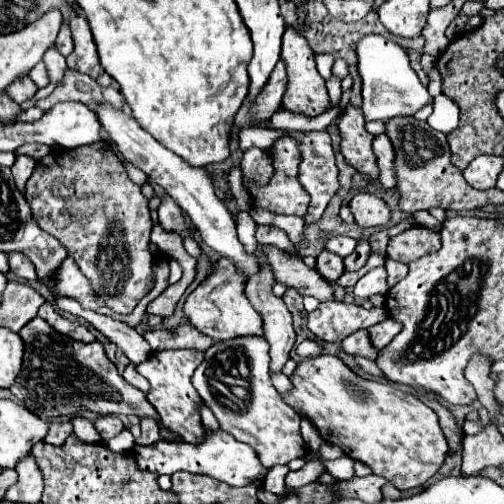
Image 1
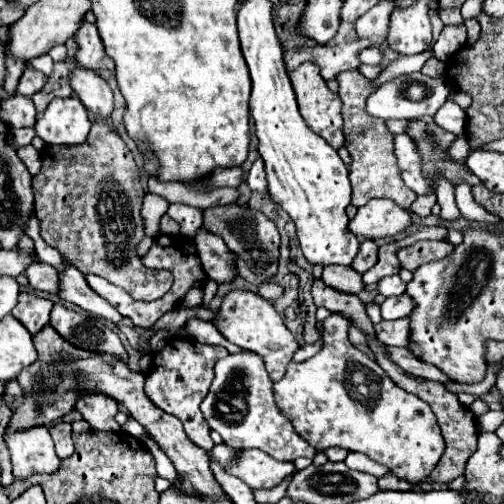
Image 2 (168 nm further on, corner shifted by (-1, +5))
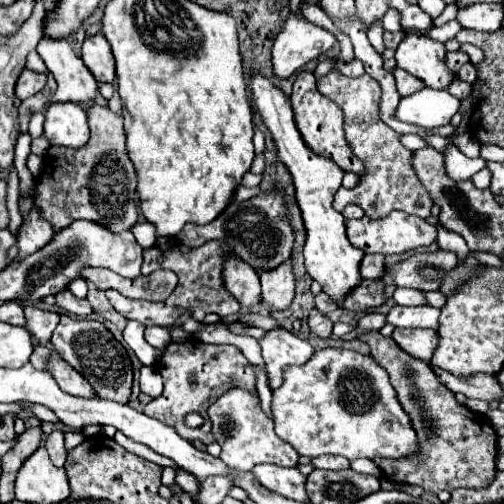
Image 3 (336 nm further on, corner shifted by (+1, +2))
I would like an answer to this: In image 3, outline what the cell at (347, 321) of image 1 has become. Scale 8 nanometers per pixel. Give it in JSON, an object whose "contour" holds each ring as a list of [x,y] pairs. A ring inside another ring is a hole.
{"contour":[[[324,348],[302,366],[284,368],[284,382],[272,392],[272,420],[276,434],[292,444],[300,456],[318,458],[322,454],[338,454],[348,460],[356,458],[406,458],[420,452],[420,442],[400,406],[396,392],[382,366],[372,356],[362,356],[348,348]]]}

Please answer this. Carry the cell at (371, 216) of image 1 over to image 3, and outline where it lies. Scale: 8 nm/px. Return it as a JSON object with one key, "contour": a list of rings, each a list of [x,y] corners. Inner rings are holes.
{"contour":[[[394,210],[388,216],[378,218],[378,220],[370,218],[370,216],[362,216],[358,220],[346,220],[346,234],[348,234],[348,240],[350,240],[352,246],[356,246],[364,252],[380,252],[380,254],[398,254],[398,252],[404,252],[404,250],[420,248],[420,246],[430,246],[436,240],[436,228],[432,224],[428,224],[426,220],[422,220],[418,216],[410,216],[406,212],[400,212],[400,210]]]}

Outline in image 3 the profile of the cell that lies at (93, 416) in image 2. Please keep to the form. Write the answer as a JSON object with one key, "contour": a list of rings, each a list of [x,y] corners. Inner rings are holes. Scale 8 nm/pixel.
{"contour":[[[52,352],[52,358],[48,362],[48,372],[54,376],[54,380],[58,382],[58,386],[70,394],[70,396],[78,396],[78,398],[96,398],[94,388],[88,384],[88,380],[76,372],[70,364],[66,364],[58,352]]]}

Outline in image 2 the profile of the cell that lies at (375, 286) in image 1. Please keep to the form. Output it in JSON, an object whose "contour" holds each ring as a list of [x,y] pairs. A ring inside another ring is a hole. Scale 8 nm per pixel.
{"contour":[[[392,275],[392,277],[384,277],[378,281],[378,291],[386,297],[394,297],[394,295],[402,295],[406,289],[406,283],[398,277],[398,275]]]}

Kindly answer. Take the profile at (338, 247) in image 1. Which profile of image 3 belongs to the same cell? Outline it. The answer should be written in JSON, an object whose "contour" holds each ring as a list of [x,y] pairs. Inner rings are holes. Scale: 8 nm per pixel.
{"contour":[[[254,68],[248,82],[250,82],[248,86],[250,86],[250,94],[252,94],[252,104],[254,104],[256,112],[262,116],[262,122],[266,124],[268,132],[272,134],[272,140],[276,146],[276,156],[288,168],[294,188],[296,188],[296,202],[302,212],[302,220],[304,220],[304,228],[306,228],[306,242],[304,242],[306,272],[322,286],[322,290],[334,302],[338,302],[340,298],[344,298],[344,294],[350,288],[354,288],[354,284],[358,284],[362,280],[358,266],[364,256],[362,250],[354,248],[348,242],[346,230],[344,230],[344,216],[332,208],[332,200],[342,184],[344,170],[338,164],[334,164],[334,160],[316,154],[304,142],[304,138],[300,136],[300,132],[296,128],[290,98],[270,78],[266,78],[258,68]]]}

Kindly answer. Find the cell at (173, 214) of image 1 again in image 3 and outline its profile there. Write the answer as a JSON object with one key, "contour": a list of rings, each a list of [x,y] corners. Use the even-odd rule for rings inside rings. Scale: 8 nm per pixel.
{"contour":[[[224,256],[222,264],[222,280],[226,284],[226,290],[246,306],[252,306],[260,300],[260,278],[258,274],[242,262],[238,256]]]}

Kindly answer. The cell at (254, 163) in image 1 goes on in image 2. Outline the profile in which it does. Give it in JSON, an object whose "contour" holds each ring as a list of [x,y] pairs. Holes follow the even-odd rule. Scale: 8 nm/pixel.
{"contour":[[[258,159],[258,161],[252,165],[252,169],[248,171],[246,183],[248,183],[248,187],[250,187],[252,191],[266,191],[268,185],[266,185],[266,171],[264,171],[262,159]]]}

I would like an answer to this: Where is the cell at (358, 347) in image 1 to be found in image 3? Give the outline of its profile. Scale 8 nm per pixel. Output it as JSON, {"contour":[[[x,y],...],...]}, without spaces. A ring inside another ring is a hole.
{"contour":[[[430,364],[430,368],[434,370],[434,374],[438,376],[438,380],[452,392],[462,392],[466,398],[476,398],[476,400],[496,400],[502,398],[502,390],[500,384],[496,380],[496,376],[490,374],[474,374],[474,376],[456,376],[448,370],[442,370],[434,364]]]}

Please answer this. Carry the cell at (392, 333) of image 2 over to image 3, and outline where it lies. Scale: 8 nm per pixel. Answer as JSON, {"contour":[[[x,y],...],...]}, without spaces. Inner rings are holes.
{"contour":[[[396,328],[392,340],[410,356],[418,360],[430,360],[434,348],[438,346],[436,330],[420,330],[420,328]]]}

